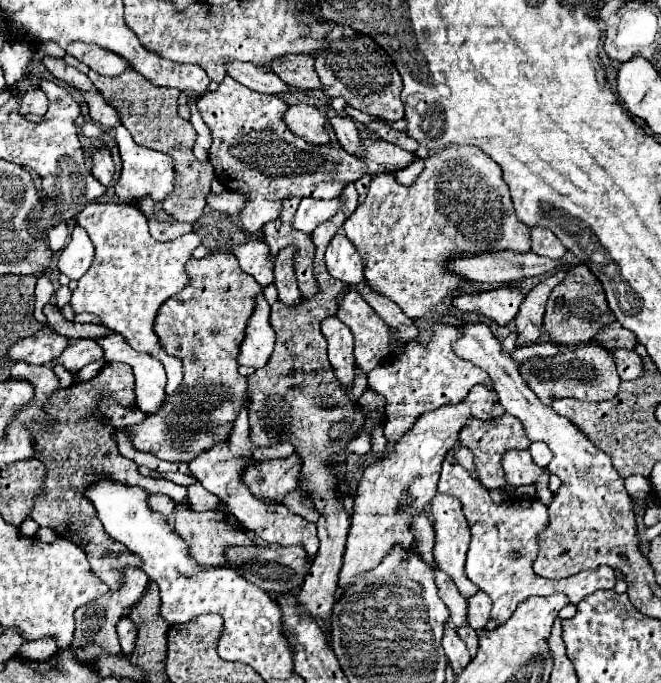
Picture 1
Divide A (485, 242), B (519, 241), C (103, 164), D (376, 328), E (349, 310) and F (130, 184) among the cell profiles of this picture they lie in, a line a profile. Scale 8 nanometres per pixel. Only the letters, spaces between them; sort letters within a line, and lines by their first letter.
A B
C
D E
F

